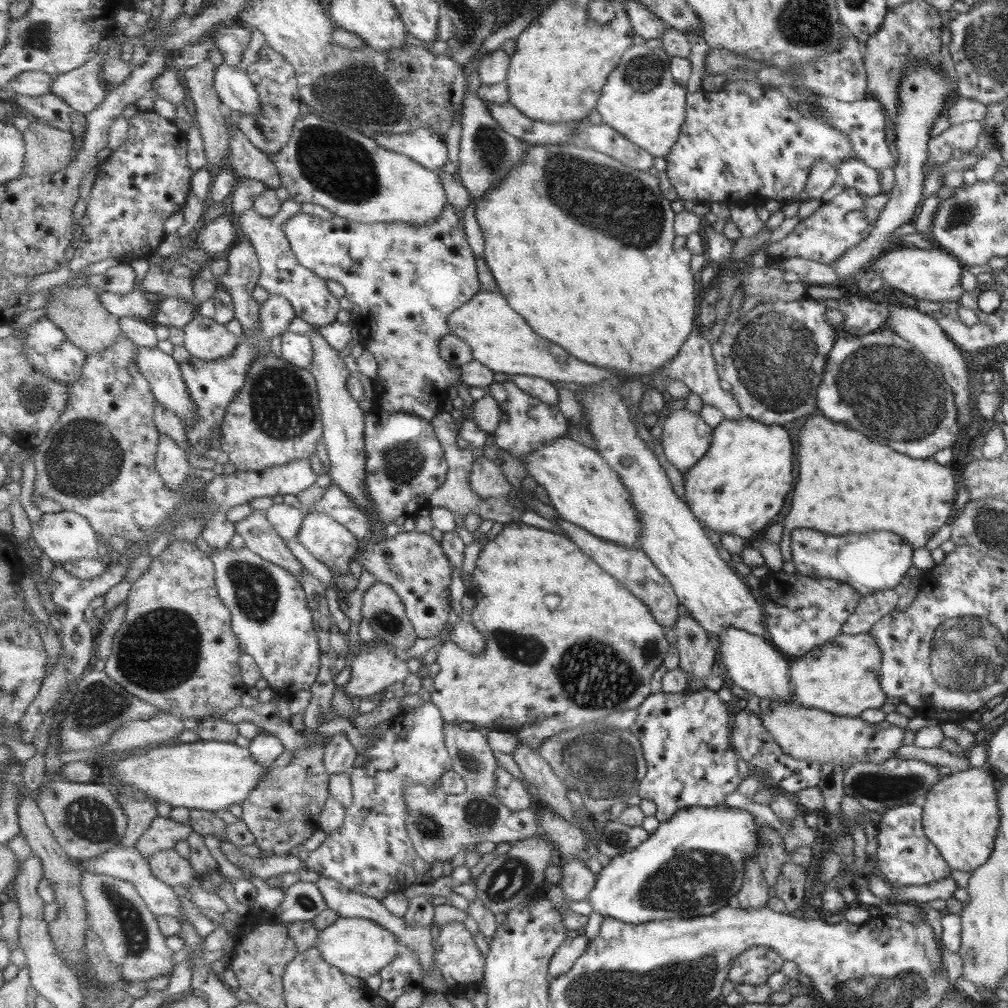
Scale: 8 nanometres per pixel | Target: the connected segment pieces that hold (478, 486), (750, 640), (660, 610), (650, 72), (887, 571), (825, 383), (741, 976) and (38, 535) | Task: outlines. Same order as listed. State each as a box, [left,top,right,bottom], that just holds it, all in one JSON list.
[[472,456,516,498],[718,627,796,703],[557,515,682,628],[600,44,689,158],[790,528,913,596],[816,326,959,459],[728,947,783,985],[31,510,101,565]]

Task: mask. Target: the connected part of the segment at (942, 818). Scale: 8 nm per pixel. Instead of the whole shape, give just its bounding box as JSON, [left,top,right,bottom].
[922,767,1000,873]

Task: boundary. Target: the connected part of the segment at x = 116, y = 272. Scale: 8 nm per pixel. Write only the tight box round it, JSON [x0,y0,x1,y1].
[90,263,138,294]

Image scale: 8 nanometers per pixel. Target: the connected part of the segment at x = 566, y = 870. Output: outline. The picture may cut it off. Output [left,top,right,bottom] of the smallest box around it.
[560,858,599,902]

